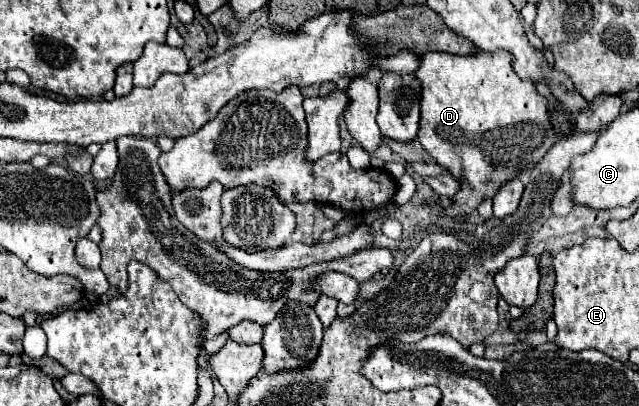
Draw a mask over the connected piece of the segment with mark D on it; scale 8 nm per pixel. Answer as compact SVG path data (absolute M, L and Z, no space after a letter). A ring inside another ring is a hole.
M425 52L421 58L419 58L419 68L415 70L415 78L421 80L421 120L419 120L419 136L417 140L421 142L421 146L445 168L449 168L449 172L453 172L453 176L463 184L461 186L461 192L457 192L451 200L455 202L453 208L447 208L447 214L449 216L455 216L457 220L467 220L469 214L473 210L477 210L477 206L481 204L483 198L491 198L495 196L495 192L499 190L499 186L503 186L507 180L511 180L517 172L525 170L529 164L533 162L539 162L545 152L553 146L555 142L555 132L551 128L551 122L549 122L549 114L547 114L547 100L541 98L535 90L535 84L529 82L529 80L521 80L513 68L511 68L511 58L509 54L485 54L485 52L479 52L477 56L455 56L455 54L447 54L447 52ZM445 138L465 138L463 142L451 142L451 140L445 140Z

